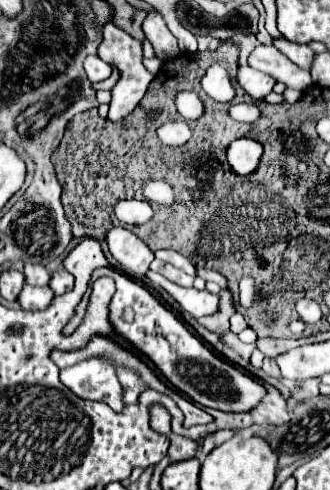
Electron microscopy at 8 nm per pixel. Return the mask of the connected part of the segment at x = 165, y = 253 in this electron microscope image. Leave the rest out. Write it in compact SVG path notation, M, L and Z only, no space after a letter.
M157 250L157 252L155 252L155 258L163 260L163 262L169 262L169 264L177 266L179 270L195 276L195 266L193 266L183 254L179 254L179 252L175 252L175 250Z

